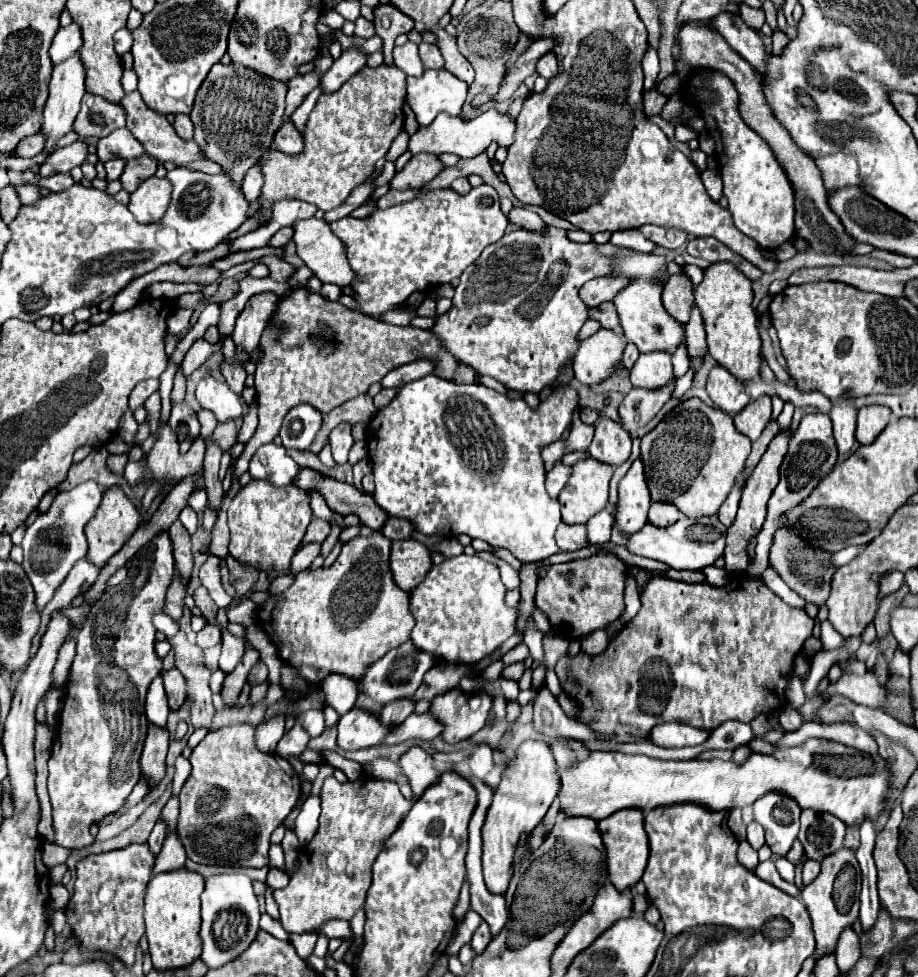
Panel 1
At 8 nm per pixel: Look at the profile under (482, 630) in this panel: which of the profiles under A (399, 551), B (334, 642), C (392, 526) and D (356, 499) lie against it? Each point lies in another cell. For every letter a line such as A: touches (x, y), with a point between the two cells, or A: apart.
A: touches (423, 578)
B: touches (411, 614)
C: apart
D: apart

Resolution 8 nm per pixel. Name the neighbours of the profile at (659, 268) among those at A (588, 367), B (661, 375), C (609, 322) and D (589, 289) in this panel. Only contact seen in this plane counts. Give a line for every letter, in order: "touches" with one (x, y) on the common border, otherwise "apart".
A: touches (624, 335)
B: touches (657, 351)
C: touches (617, 314)
D: touches (620, 288)

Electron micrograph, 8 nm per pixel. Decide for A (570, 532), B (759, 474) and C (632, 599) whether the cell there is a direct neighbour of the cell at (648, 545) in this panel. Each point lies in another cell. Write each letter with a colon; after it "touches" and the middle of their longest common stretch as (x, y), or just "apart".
A: apart
B: touches (725, 541)
C: apart

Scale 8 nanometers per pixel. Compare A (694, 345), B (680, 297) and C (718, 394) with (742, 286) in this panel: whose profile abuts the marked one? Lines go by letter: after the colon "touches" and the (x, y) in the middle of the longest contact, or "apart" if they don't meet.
A: touches (703, 327)
B: touches (694, 297)
C: touches (731, 372)

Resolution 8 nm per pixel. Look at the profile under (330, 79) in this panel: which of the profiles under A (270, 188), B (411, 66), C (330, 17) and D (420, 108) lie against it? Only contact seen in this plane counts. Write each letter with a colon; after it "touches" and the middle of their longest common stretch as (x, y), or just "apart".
A: touches (345, 81)
B: apart
C: apart
D: apart

